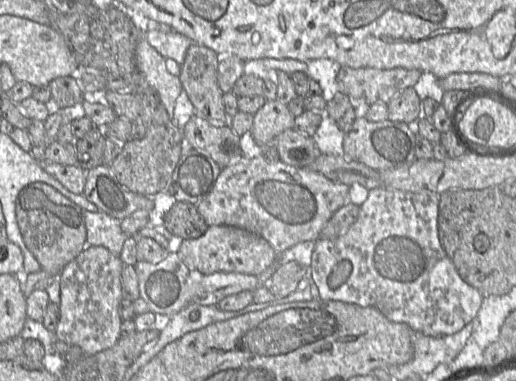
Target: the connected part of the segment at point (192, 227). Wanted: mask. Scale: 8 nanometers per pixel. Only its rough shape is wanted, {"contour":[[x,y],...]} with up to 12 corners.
{"contour":[[177,201],[164,227],[181,239],[196,239],[208,224],[196,205]]}

